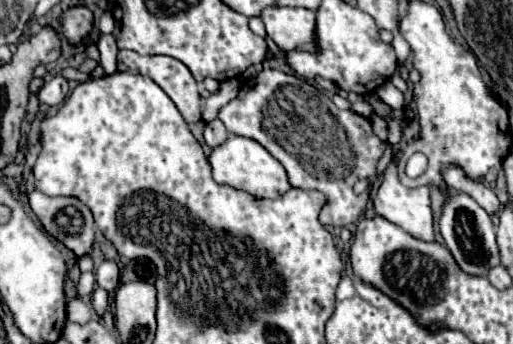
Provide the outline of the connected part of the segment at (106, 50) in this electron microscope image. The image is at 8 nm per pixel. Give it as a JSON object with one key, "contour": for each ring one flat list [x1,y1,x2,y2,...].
{"contour":[[101,34,97,40,97,48,101,52,101,66,105,68,105,74,113,74,117,70,117,40,113,34]]}

